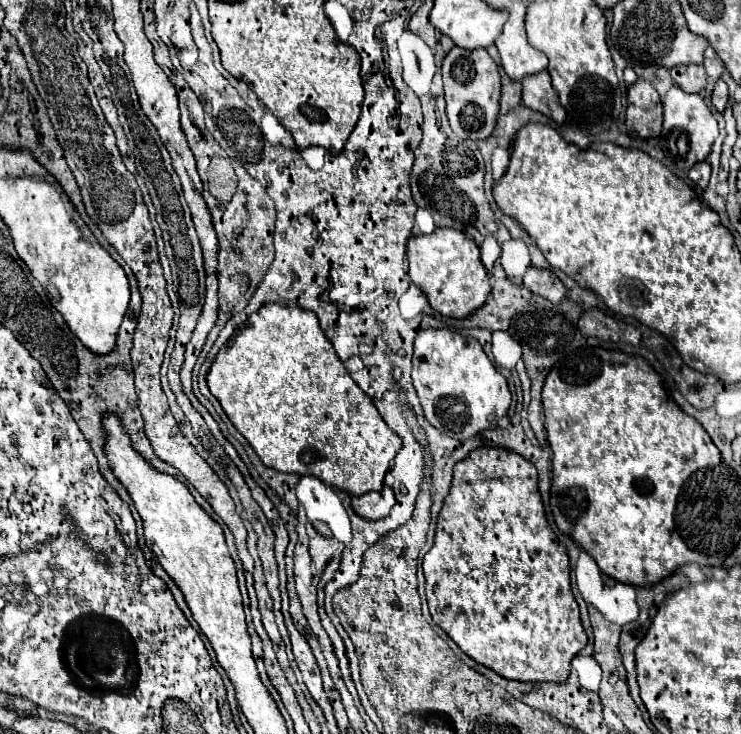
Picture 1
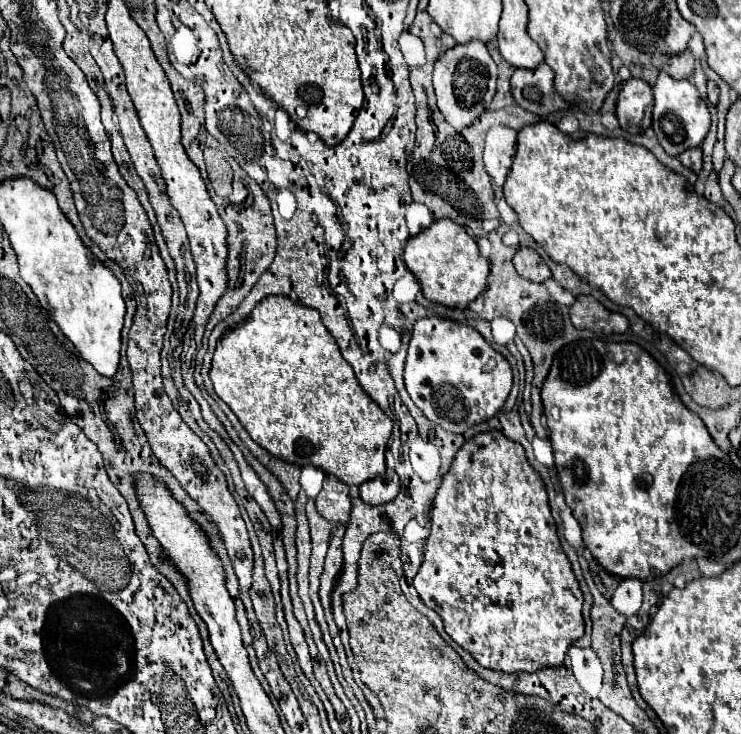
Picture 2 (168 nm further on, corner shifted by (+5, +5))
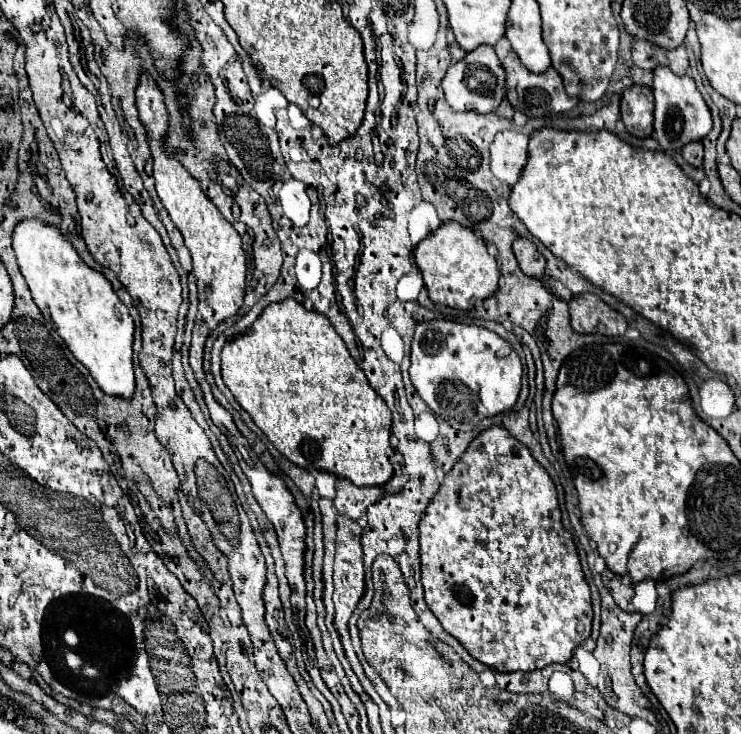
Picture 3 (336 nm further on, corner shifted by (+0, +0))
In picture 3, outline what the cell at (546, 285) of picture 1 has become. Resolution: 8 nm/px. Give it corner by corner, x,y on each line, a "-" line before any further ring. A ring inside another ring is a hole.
516,239
512,243
512,251
518,259
518,265
522,269
524,275
528,277
544,277
544,269
546,269
546,259
536,251
534,243
528,239

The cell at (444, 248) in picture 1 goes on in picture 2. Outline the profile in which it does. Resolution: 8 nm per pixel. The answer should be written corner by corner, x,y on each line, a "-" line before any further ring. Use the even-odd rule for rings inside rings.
441,218
421,234
409,238
403,250
403,260
407,268
419,278
423,296
447,308
463,310
487,288
489,276
487,258
481,256
473,236
469,236
463,226
455,224
449,218

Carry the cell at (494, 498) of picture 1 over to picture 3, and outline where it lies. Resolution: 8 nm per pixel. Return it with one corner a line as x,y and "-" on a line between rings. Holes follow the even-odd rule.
490,427
482,431
470,447
462,453
462,457
456,461
452,471
444,477
436,497
426,509
426,515
420,525
420,559
422,559
422,585
426,593
426,603
430,611
436,615
440,625
444,627
446,633
450,633
454,639
458,639
464,649
478,659
480,663
488,665
494,671
510,673
510,671
536,671
542,669
550,663
568,663
570,657
574,655
574,649
590,637
590,627
592,627
592,605
590,605
590,587
584,581
584,573
580,567
578,551
572,541
572,535
562,527
560,521
560,507
556,499
556,487
548,473
534,461
530,451
520,443
510,437
510,433
502,427

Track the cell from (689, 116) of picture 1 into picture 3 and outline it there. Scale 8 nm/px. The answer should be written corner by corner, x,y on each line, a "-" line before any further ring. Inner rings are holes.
658,67
654,69
654,99
656,99
656,109
654,109
654,131
658,133
658,143
664,151
674,151
680,153
682,147
690,141
702,141
710,129
712,129
712,115
710,109
700,95
696,83
688,75
676,75
668,67

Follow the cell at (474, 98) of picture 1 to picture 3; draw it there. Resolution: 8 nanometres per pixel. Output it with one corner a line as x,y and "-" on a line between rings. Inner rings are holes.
478,47
470,53
466,53
464,59
456,61
448,67
444,79
442,79
442,91
448,101
448,105
454,111
476,111
476,113
492,113
500,101
504,99
504,85
506,85
506,73
496,57
492,47

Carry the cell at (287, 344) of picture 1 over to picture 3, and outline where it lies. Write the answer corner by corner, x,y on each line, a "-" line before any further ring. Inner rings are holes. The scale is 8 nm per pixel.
294,299
272,303
262,311
262,315
246,333
224,343
220,359
226,387
240,403
240,407
252,417
256,427
262,429
270,443
288,461
306,471
318,469
336,477
346,477
358,487
384,485
392,477
392,411
384,399
368,385
364,371
350,357
342,337
334,331
322,313
308,311

